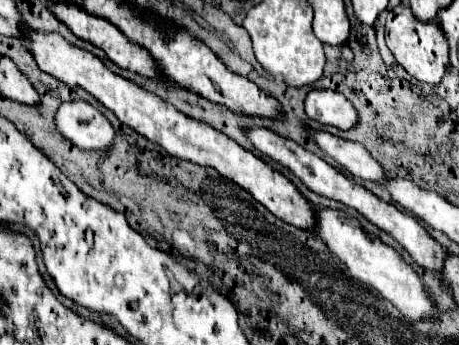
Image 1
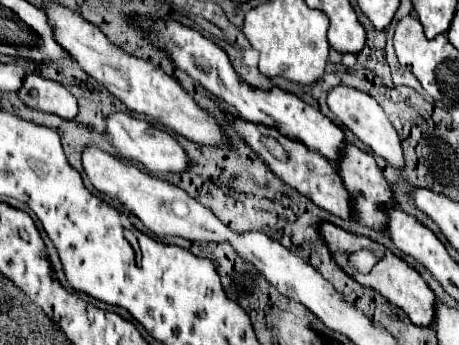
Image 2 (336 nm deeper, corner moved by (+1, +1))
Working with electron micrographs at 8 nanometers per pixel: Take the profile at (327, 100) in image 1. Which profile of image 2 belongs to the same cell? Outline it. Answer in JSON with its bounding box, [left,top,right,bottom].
[326,86,404,168]

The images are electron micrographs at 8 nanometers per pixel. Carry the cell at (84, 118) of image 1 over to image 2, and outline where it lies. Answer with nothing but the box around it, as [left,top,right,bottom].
[104,112,190,174]

